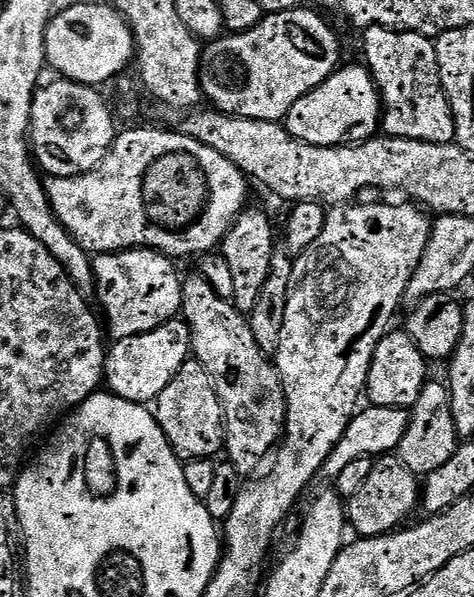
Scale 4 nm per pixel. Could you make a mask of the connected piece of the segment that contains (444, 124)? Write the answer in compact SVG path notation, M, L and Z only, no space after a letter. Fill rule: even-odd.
M370 27L363 35L363 62L371 71L376 88L380 90L383 134L393 139L413 139L423 143L453 142L456 138L456 118L452 116L452 107L442 89L435 42L416 31L394 31L390 27Z

